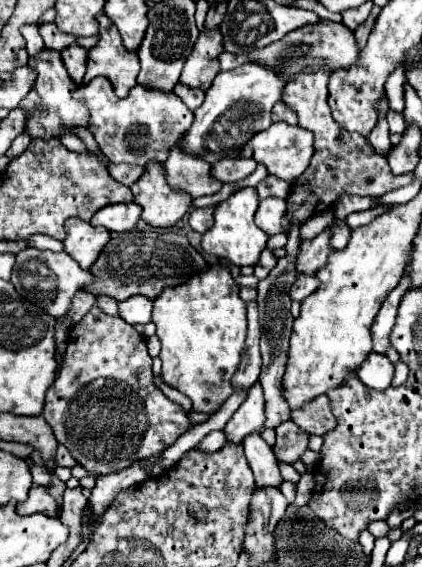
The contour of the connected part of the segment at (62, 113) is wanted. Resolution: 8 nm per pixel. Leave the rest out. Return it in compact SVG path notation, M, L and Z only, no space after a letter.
M42 50L42 54L38 54L38 58L30 58L28 66L32 70L36 70L36 80L34 80L30 92L26 94L26 98L20 102L20 108L24 108L28 112L24 132L30 134L32 140L36 140L36 138L50 140L50 138L62 138L62 134L66 130L74 132L76 128L88 128L90 112L88 112L84 100L76 100L72 96L72 92L78 90L78 84L66 72L60 54L54 50Z

